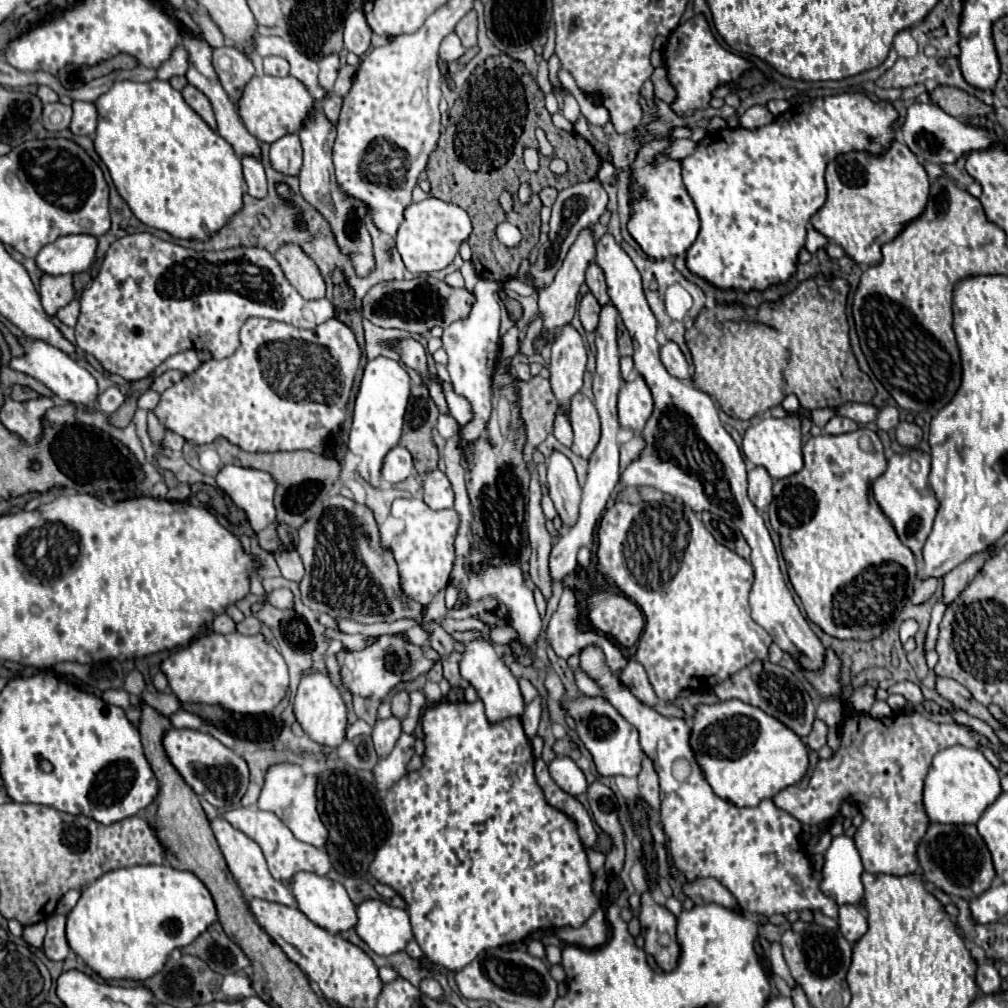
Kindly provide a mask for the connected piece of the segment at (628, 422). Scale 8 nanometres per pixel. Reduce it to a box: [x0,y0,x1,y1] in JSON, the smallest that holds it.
[618,376,652,432]

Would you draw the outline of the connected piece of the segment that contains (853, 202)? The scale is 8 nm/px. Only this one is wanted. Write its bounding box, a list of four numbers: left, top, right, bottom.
[810,140,930,266]

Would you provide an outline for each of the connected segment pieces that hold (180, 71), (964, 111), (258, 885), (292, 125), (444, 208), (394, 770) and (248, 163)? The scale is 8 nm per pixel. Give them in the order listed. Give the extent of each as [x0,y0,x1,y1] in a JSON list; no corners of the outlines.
[[156,46,190,80],[928,86,992,120],[210,816,296,906],[238,76,314,142],[396,198,472,272],[374,734,414,788],[242,158,268,198]]

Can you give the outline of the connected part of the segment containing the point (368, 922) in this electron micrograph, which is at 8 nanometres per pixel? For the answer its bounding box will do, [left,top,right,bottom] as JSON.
[356,898,414,956]

